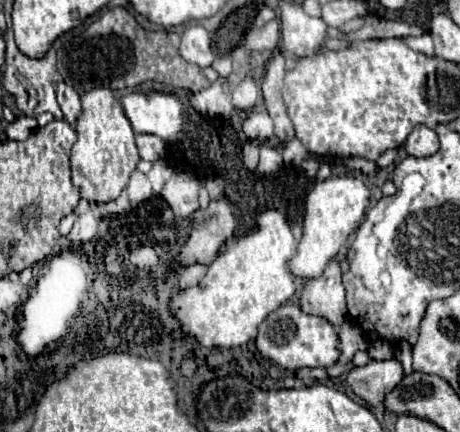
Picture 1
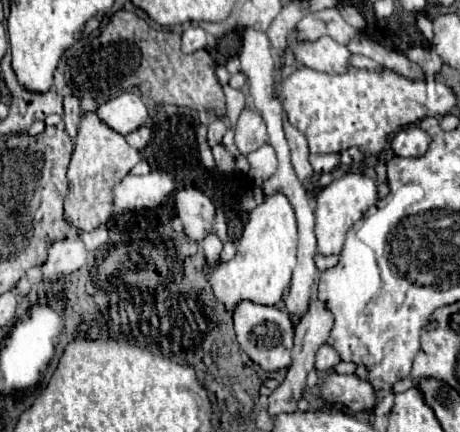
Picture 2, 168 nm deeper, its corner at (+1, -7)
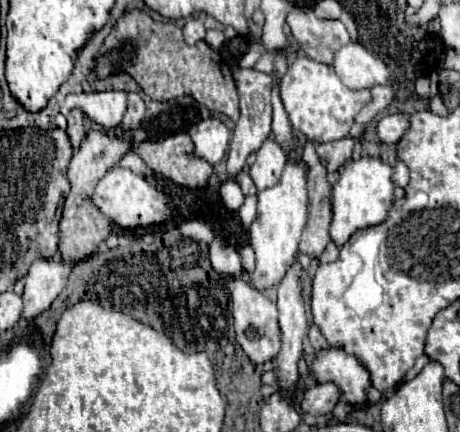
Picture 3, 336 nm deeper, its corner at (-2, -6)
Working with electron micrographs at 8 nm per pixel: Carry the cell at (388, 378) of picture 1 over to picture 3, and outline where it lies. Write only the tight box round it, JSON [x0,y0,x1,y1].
[300,382,342,416]

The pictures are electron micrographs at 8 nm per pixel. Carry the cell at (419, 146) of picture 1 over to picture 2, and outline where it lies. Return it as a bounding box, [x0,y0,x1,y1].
[391,125,431,157]

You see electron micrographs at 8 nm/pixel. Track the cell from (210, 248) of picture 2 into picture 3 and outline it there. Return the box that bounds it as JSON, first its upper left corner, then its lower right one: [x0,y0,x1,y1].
[220,274,282,364]

